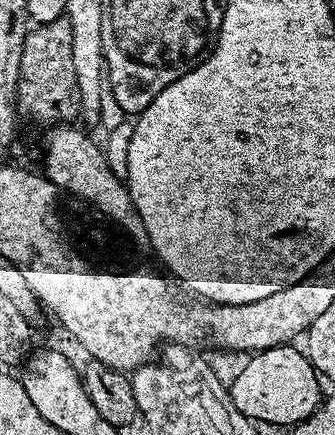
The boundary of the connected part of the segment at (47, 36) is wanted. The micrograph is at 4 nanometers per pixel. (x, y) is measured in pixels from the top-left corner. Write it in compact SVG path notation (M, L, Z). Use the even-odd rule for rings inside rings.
M61 17L33 26L26 37L26 45L22 45L20 58L20 80L16 90L16 106L19 114L36 123L41 123L44 129L53 125L68 125L72 118L80 115L80 94L78 93L78 73L74 73L74 33L70 33L70 21Z

